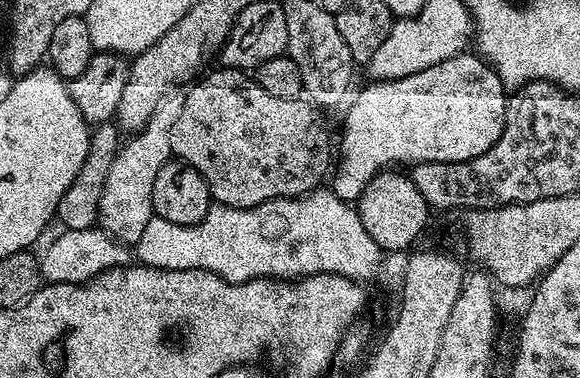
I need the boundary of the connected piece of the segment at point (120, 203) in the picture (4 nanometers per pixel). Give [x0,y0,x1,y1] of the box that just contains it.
[97,89,184,245]

